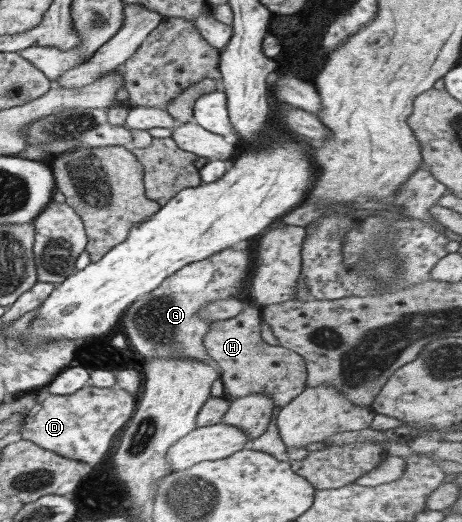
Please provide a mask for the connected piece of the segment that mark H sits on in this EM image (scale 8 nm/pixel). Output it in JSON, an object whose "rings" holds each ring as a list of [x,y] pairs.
{"rings":[[[249,306],[241,314],[227,320],[215,321],[204,336],[208,355],[217,362],[221,380],[224,382],[224,398],[234,400],[239,396],[259,392],[274,398],[277,413],[306,387],[305,359],[293,350],[273,346],[262,338],[261,307]]]}

